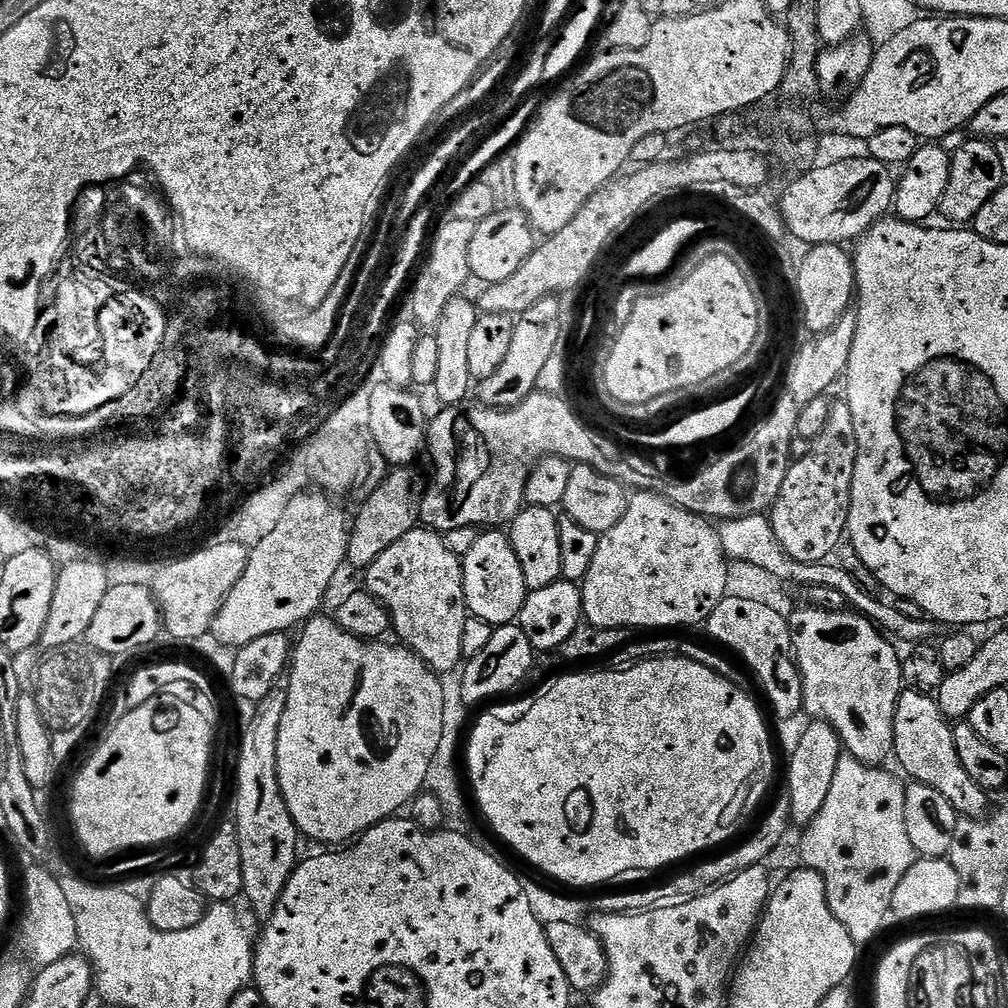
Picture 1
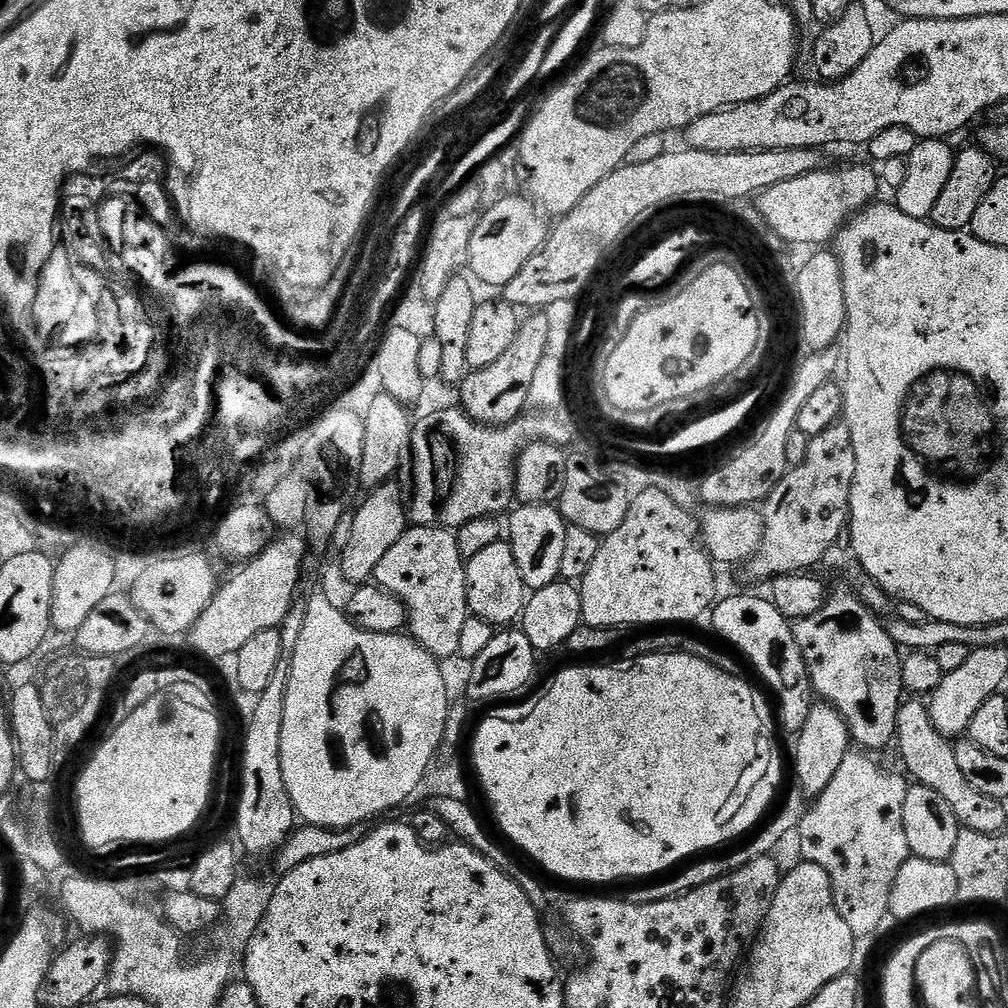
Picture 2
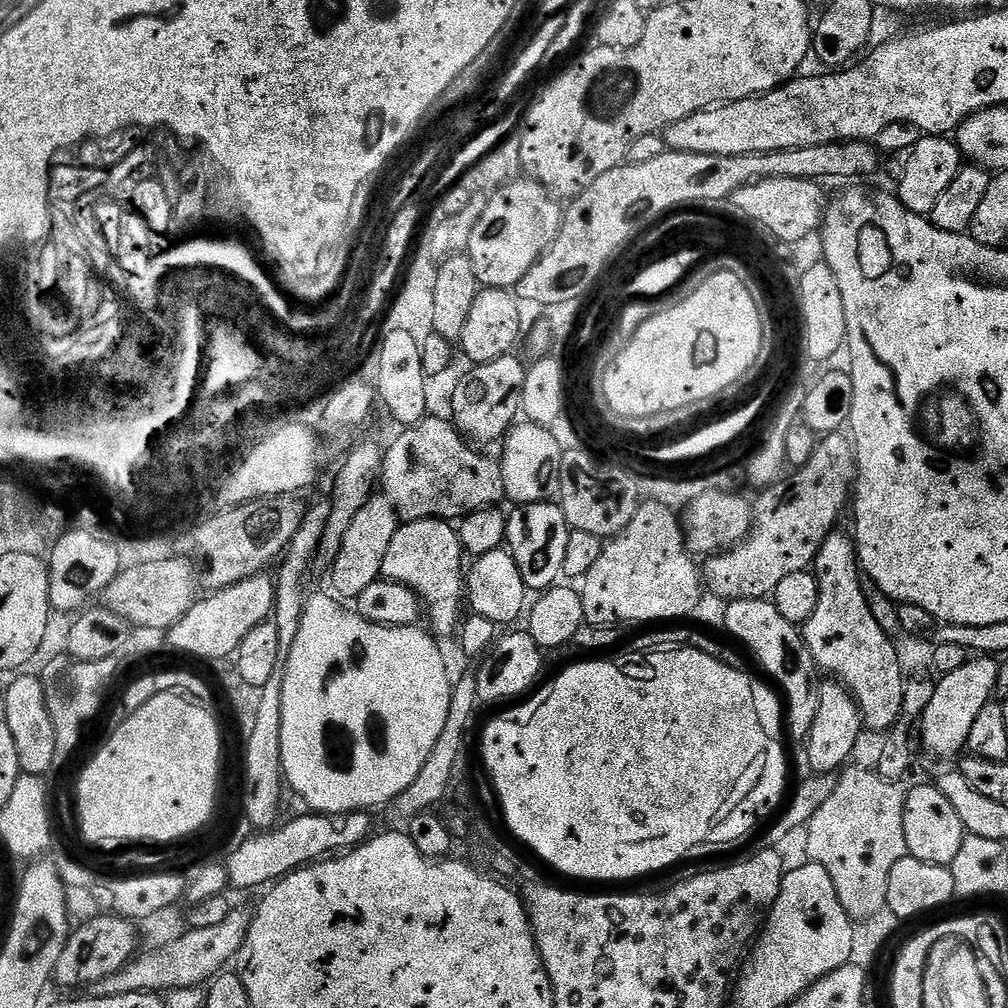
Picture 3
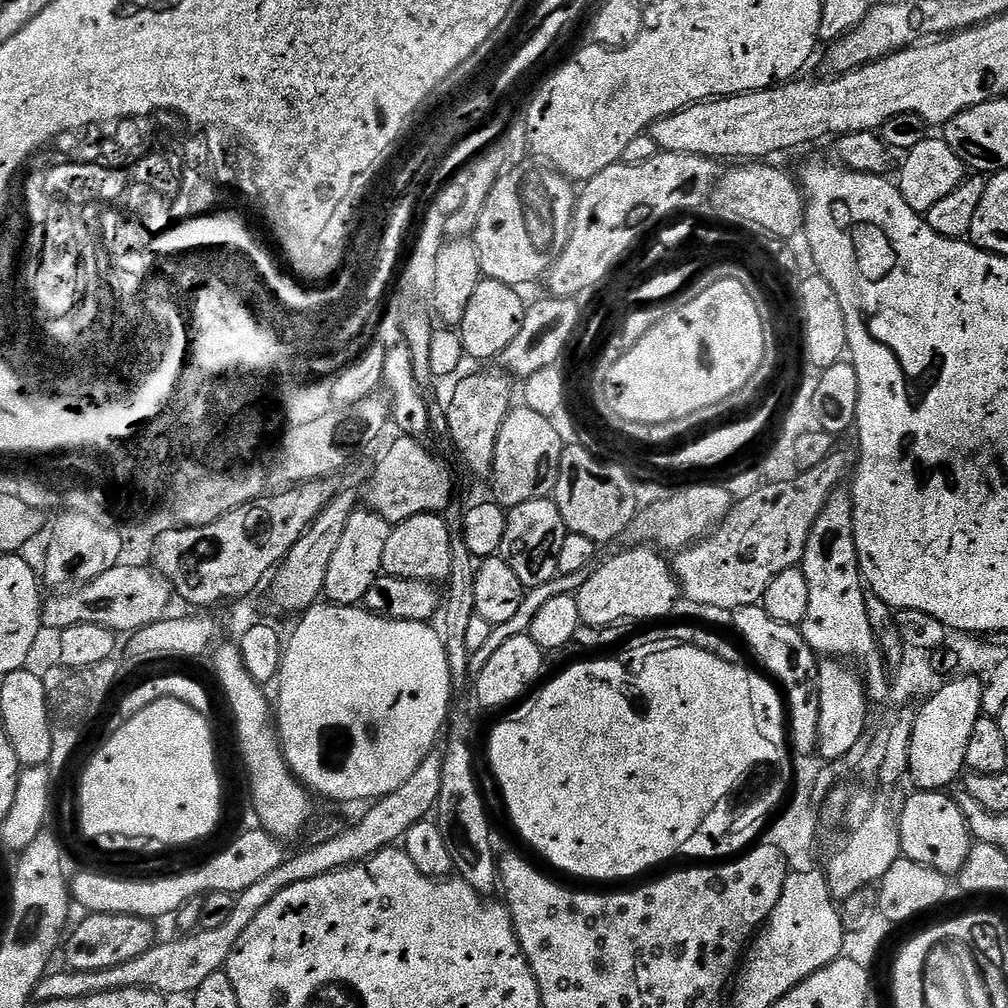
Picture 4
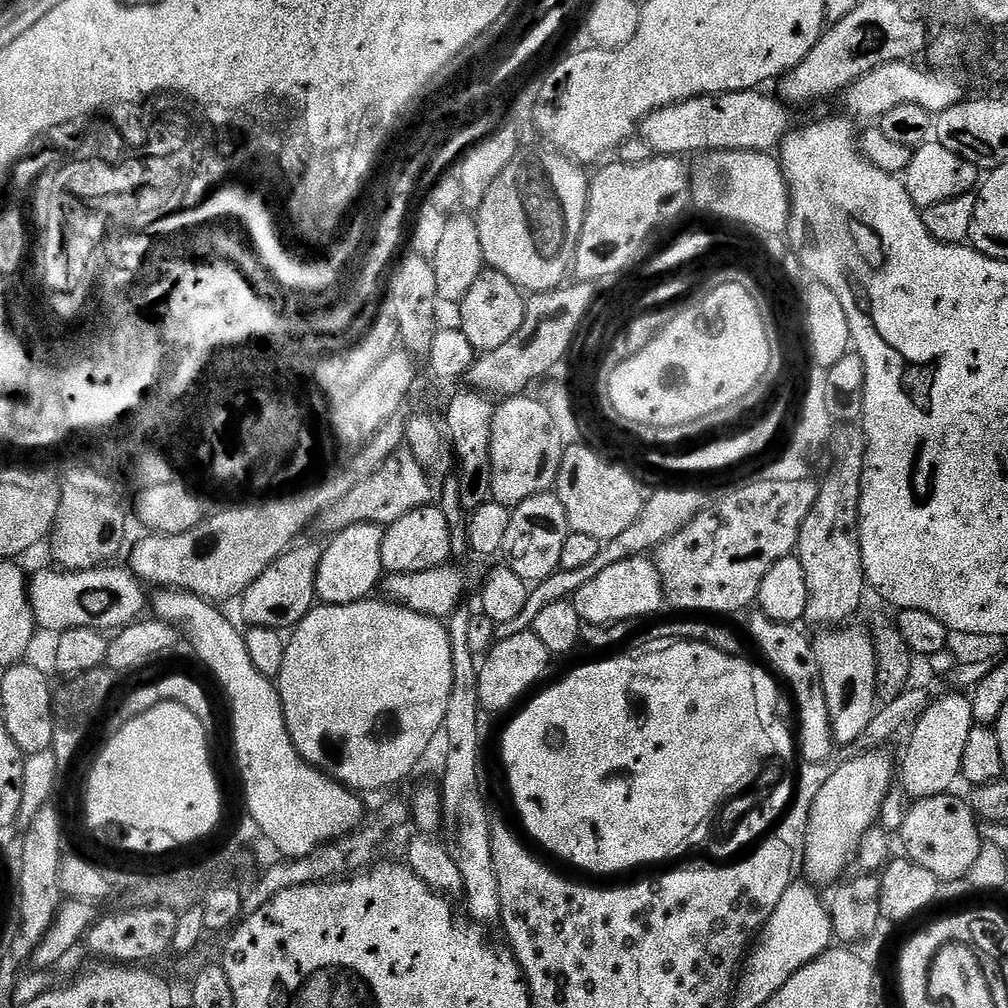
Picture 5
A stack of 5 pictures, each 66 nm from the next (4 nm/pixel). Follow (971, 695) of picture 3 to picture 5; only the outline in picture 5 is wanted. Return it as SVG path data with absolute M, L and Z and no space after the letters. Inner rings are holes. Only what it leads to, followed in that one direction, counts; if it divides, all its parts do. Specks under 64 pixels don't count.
M949 694L934 701L921 714L911 729L908 749L904 752L904 761L898 764L898 780L904 783L906 791L913 801L942 796L953 791L956 780L961 779L962 753L966 751L966 742L970 739L970 730L974 726L972 701L964 694Z

